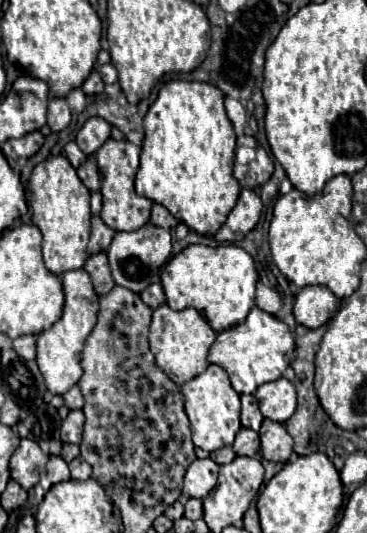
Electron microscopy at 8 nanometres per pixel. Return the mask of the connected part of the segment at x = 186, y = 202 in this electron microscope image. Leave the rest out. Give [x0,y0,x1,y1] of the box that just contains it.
[135,80,241,234]

